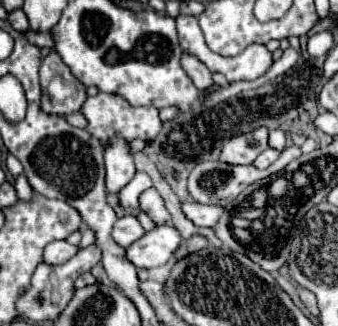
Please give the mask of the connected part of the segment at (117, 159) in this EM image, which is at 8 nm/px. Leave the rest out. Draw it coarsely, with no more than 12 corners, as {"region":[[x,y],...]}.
{"region":[[128,143],[104,149],[106,191],[120,193],[136,173]]}

